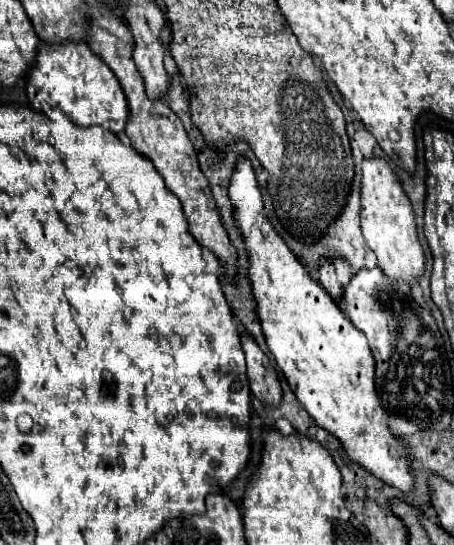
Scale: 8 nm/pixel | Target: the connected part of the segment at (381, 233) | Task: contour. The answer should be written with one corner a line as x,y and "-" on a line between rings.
364,158
362,162
362,184
360,184
360,202
362,202
362,234
378,258
378,266
392,280
408,284
410,280
420,278
424,270
424,252
418,242
414,212
408,196
402,190
402,184
390,164
382,158

